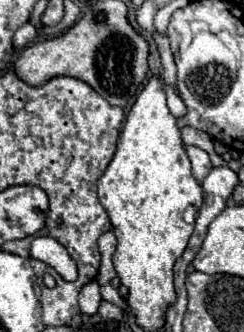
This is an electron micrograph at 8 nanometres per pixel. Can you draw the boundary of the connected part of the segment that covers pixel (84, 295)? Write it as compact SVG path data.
M92 280L90 284L86 284L86 286L80 290L80 312L92 316L94 312L98 312L100 302L102 302L100 284L98 284L96 280Z

